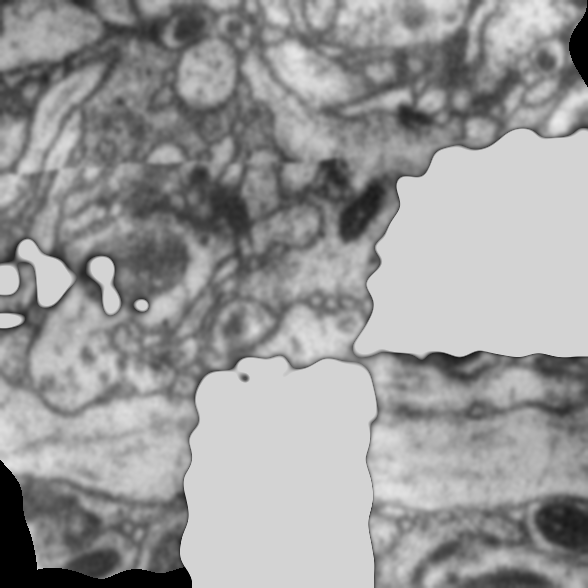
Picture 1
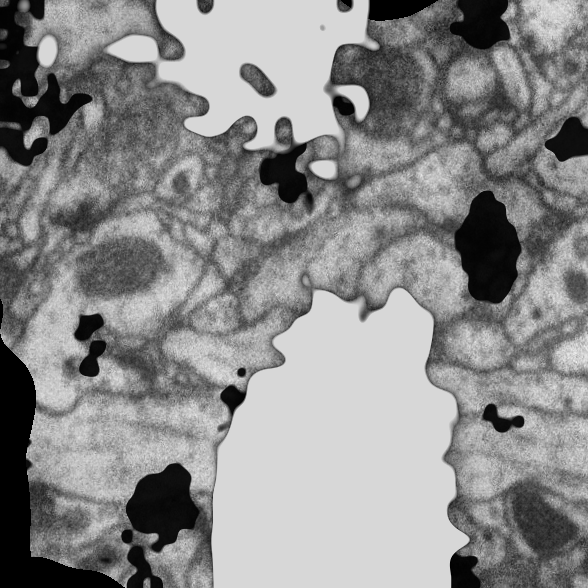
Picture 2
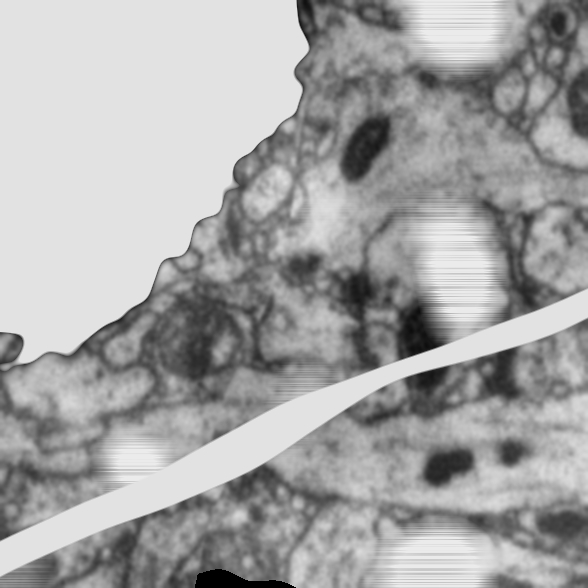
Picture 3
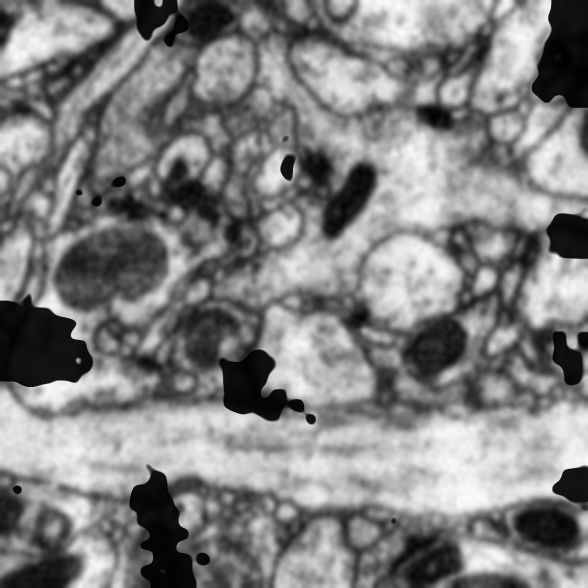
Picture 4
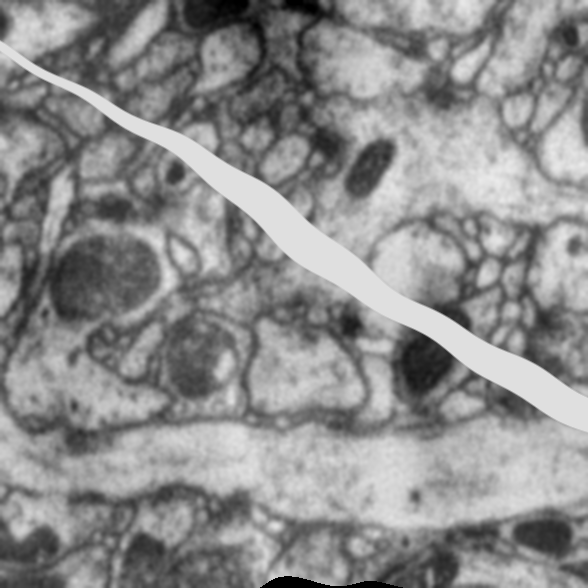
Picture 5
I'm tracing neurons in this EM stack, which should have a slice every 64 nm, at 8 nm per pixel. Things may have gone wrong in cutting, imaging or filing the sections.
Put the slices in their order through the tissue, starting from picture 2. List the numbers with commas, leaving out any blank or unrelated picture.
2, 1, 4, 5, 3

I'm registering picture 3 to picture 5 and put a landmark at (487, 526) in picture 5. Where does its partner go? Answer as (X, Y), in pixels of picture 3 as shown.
(506, 514)

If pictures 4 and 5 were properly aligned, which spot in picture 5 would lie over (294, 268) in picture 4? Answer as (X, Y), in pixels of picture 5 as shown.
(285, 283)

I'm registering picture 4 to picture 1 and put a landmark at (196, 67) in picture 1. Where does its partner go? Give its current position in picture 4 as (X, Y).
(217, 66)

